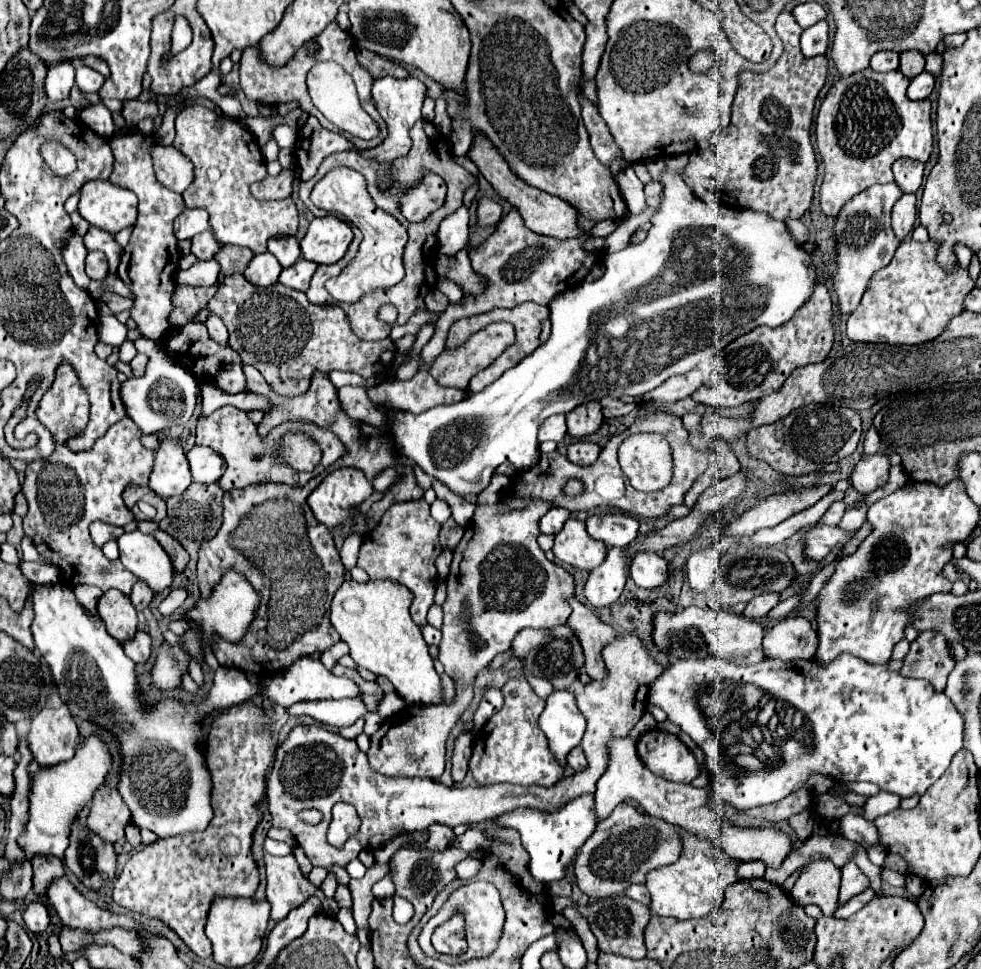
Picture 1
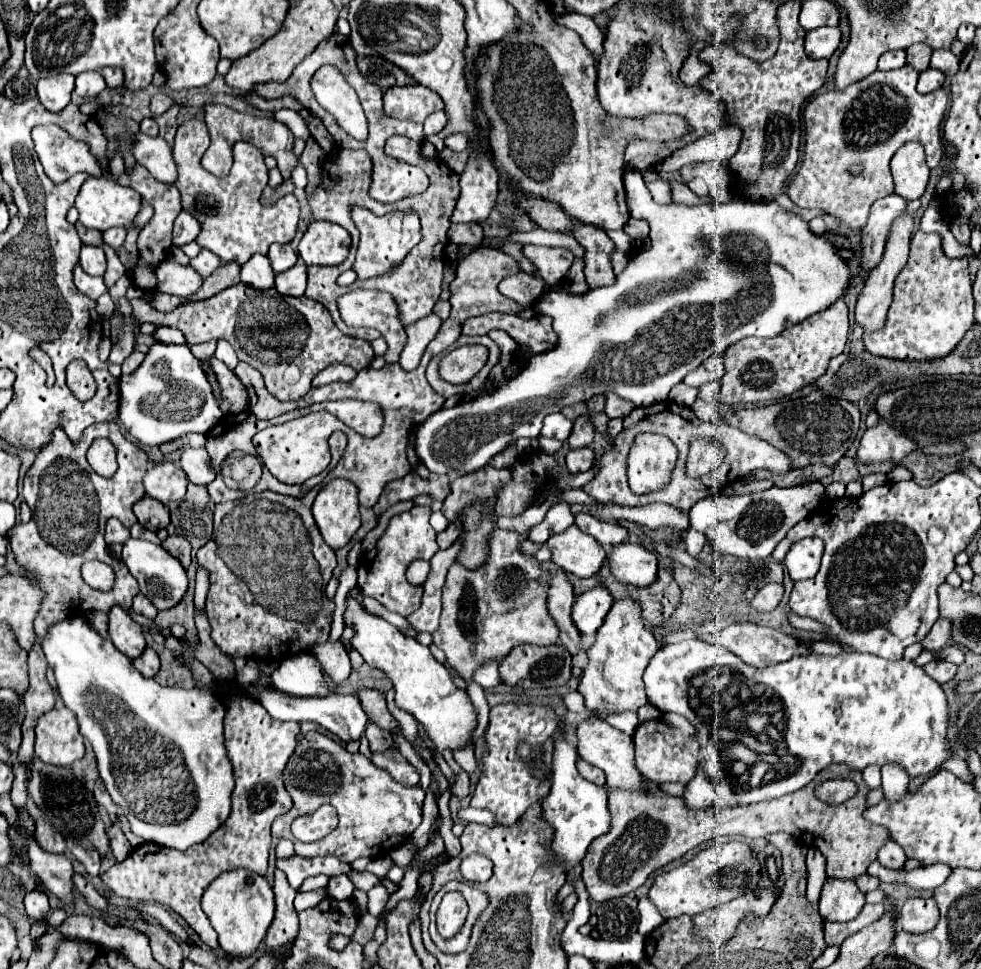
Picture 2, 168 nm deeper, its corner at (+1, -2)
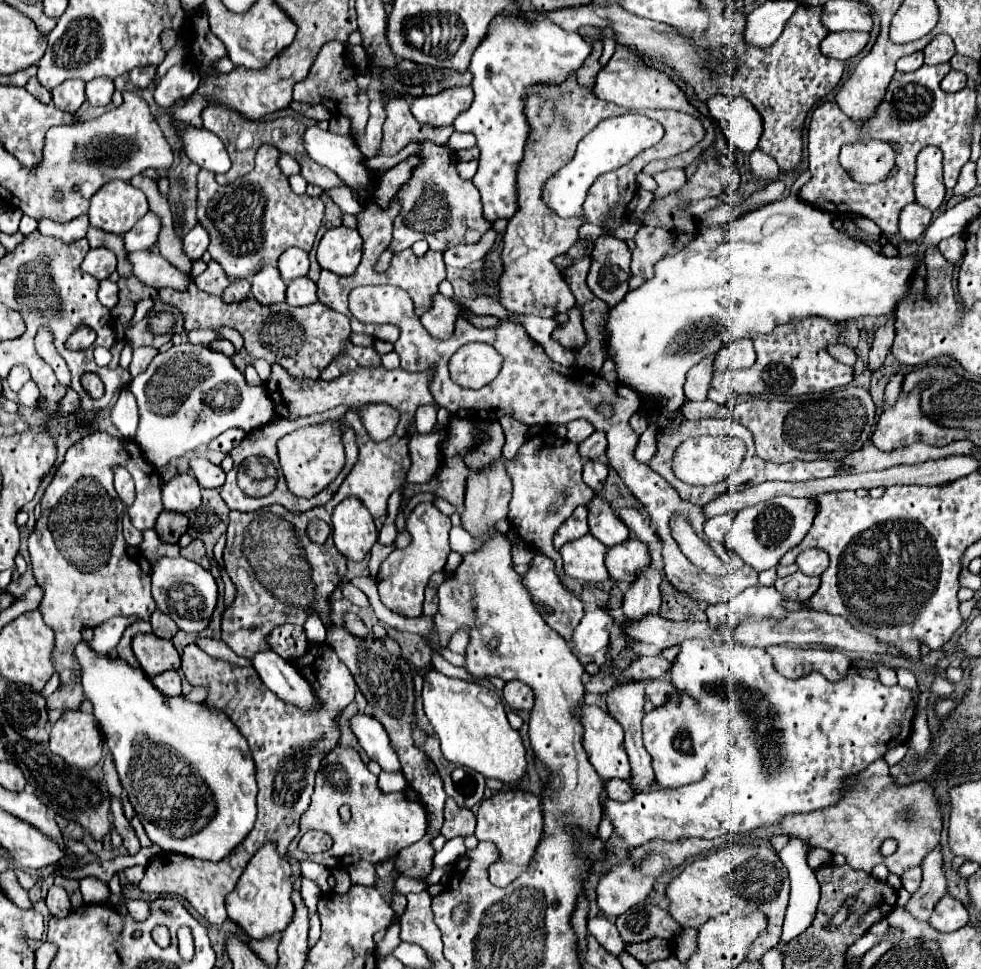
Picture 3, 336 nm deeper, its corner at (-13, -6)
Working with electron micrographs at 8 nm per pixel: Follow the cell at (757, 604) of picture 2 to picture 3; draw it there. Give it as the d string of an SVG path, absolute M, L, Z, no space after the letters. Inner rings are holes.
M800 570L778 578L776 580L776 590L788 598L796 598L796 600L810 600L812 594L816 594L816 590L820 588L820 576L806 576Z

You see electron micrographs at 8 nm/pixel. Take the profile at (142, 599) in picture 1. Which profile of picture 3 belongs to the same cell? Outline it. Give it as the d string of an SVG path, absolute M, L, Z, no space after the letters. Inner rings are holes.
M156 610L156 612L152 614L150 624L152 624L152 632L154 632L156 636L160 636L160 638L166 638L166 640L174 638L174 634L178 632L178 626L172 622L172 618L166 616L166 614L162 614L160 610Z

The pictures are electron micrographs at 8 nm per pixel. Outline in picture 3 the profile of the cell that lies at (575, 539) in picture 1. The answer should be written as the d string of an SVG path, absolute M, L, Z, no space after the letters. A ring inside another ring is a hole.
M586 534L574 542L568 542L560 548L564 558L564 572L570 578L578 578L584 582L602 582L608 580L608 572L604 566L606 548L602 542Z

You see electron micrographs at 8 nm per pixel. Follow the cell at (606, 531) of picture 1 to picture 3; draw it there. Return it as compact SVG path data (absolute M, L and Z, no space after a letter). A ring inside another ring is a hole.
M594 496L588 504L588 526L590 534L598 538L606 548L628 540L628 528L624 522L616 516L612 506L598 496Z

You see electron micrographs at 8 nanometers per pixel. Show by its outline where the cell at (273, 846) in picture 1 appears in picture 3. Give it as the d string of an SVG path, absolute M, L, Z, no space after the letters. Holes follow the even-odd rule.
M302 878L302 892L300 892L300 894L302 894L302 900L304 900L308 912L314 914L314 912L316 912L316 904L318 904L318 900L322 898L322 890L320 890L312 880Z

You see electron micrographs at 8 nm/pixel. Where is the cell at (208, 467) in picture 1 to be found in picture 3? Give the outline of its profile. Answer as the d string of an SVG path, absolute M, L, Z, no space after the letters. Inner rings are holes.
M192 458L190 470L194 472L194 476L202 488L220 488L226 478L224 470L206 458Z

